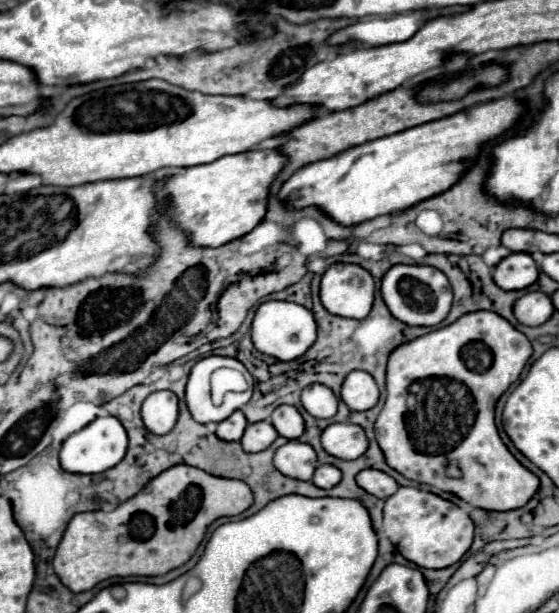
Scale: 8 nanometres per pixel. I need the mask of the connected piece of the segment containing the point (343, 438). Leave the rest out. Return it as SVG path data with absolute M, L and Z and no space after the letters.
M353 423L329 425L321 435L321 443L329 455L339 457L339 459L357 459L369 447L363 427L353 425Z

